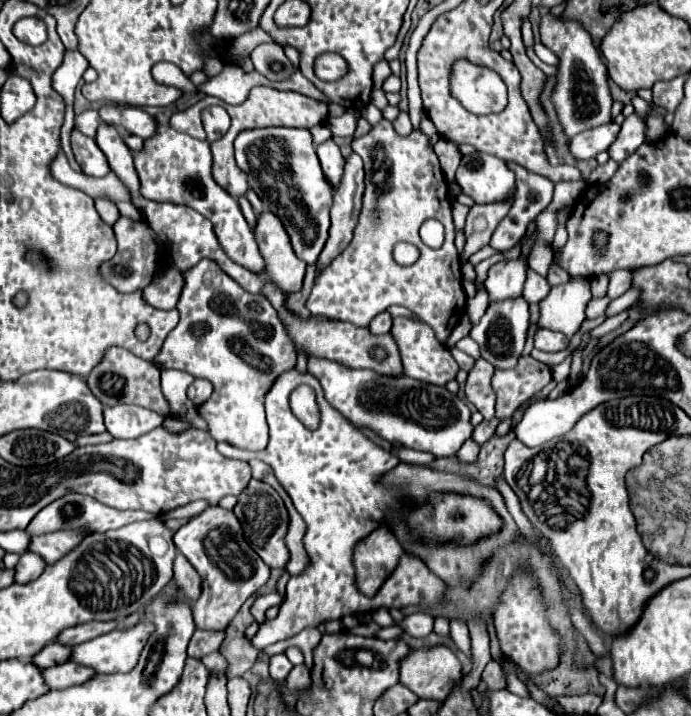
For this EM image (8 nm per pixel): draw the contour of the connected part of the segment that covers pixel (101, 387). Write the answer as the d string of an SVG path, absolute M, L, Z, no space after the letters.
M109 347L105 351L105 357L101 359L101 363L97 363L97 367L93 367L93 371L89 373L89 377L85 379L89 389L93 391L93 395L103 403L103 405L119 405L119 403L133 403L157 413L167 415L169 407L167 401L163 399L163 393L159 389L159 369L145 359L139 359L137 355L133 355L131 351L125 351L121 347Z

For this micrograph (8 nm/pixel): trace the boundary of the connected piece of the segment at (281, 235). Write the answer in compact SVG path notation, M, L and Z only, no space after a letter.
M261 213L255 237L259 237L259 251L267 265L267 275L263 279L269 277L285 293L301 291L307 265L293 253L289 235L285 233L281 221L273 213Z

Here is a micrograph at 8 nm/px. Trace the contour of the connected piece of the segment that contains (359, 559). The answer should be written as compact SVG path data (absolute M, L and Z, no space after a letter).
M379 529L363 539L355 547L355 569L357 569L357 587L365 595L375 595L395 569L399 555L403 553L401 543L393 537L389 529Z

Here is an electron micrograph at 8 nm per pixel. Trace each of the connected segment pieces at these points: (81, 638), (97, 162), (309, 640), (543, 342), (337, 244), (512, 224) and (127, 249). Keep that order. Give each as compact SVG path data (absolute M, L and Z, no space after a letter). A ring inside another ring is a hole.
M109 621L109 623L83 623L83 625L77 625L77 627L67 627L65 631L61 631L61 635L57 635L57 643L61 645L67 645L67 647L73 647L73 645L79 645L79 643L85 643L89 639L95 639L103 633L109 633L117 627L115 621Z
M71 131L71 151L75 155L75 161L79 163L81 171L89 177L105 177L111 169L107 165L107 159L95 139L81 135L79 131Z
M309 627L309 629L303 629L299 635L295 635L293 639L285 639L281 643L275 643L273 647L267 647L267 653L277 655L277 653L285 653L289 647L299 647L301 653L305 655L305 665L311 669L313 667L313 649L319 643L319 639L321 639L321 633L313 627Z
M537 329L533 339L533 347L539 351L561 351L567 345L569 345L569 339L565 335L549 331L549 329Z
M351 153L345 165L345 173L333 197L331 207L331 229L329 239L319 255L317 269L325 267L333 257L337 257L351 241L353 229L357 225L357 215L361 211L361 197L363 197L363 163L357 153Z
M507 161L507 167L517 175L517 193L511 211L497 225L491 237L489 245L495 251L511 249L525 235L529 221L533 221L551 203L553 197L553 183L547 177L527 171L513 161Z
M123 215L115 221L113 231L115 231L115 239L117 239L119 249L109 263L107 261L101 263L99 273L103 275L103 279L107 283L111 283L121 293L145 289L153 281L153 277L157 275L157 253L163 251L161 241L153 235L153 229L145 221L133 221ZM155 243L157 243L157 247L155 247Z

